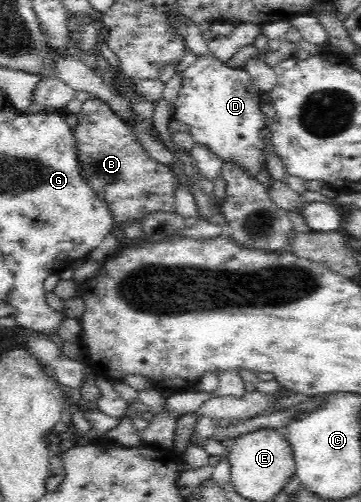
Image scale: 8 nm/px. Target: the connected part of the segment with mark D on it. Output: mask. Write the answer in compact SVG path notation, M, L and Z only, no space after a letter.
M211 54L197 57L194 64L190 65L181 75L182 84L179 95L175 101L174 119L189 125L188 131L195 143L200 143L209 148L225 163L236 163L249 175L257 175L266 166L267 155L263 147L268 140L265 137L267 127L273 119L267 118L261 111L260 89L253 83L249 72L227 66Z

